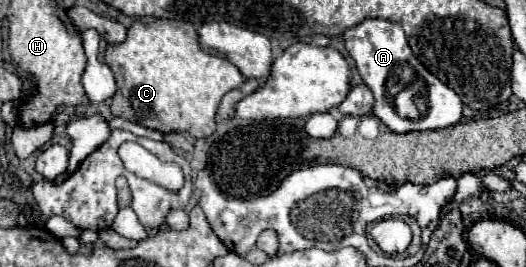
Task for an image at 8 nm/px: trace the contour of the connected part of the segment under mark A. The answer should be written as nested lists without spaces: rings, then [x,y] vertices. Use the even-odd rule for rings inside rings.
[[[365,19],[353,29],[347,29],[343,33],[345,47],[349,55],[353,57],[359,75],[363,77],[365,85],[375,95],[375,107],[373,113],[393,131],[393,133],[409,133],[409,131],[425,131],[425,129],[443,129],[449,125],[457,125],[463,117],[463,101],[459,95],[443,85],[435,75],[431,75],[423,65],[413,61],[413,51],[407,45],[405,33],[399,23],[383,21],[383,19]],[[407,87],[415,87],[415,95],[421,93],[421,99],[425,101],[425,113],[419,111],[413,115],[399,115],[395,95]]]

